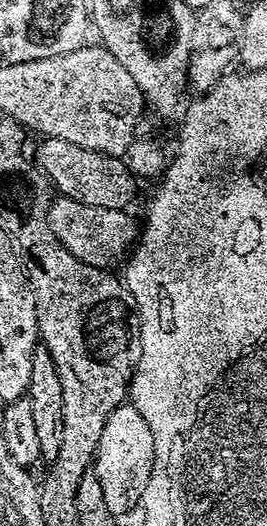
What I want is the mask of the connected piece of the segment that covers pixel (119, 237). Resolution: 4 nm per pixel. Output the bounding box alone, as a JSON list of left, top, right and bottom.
[50,196,139,268]

